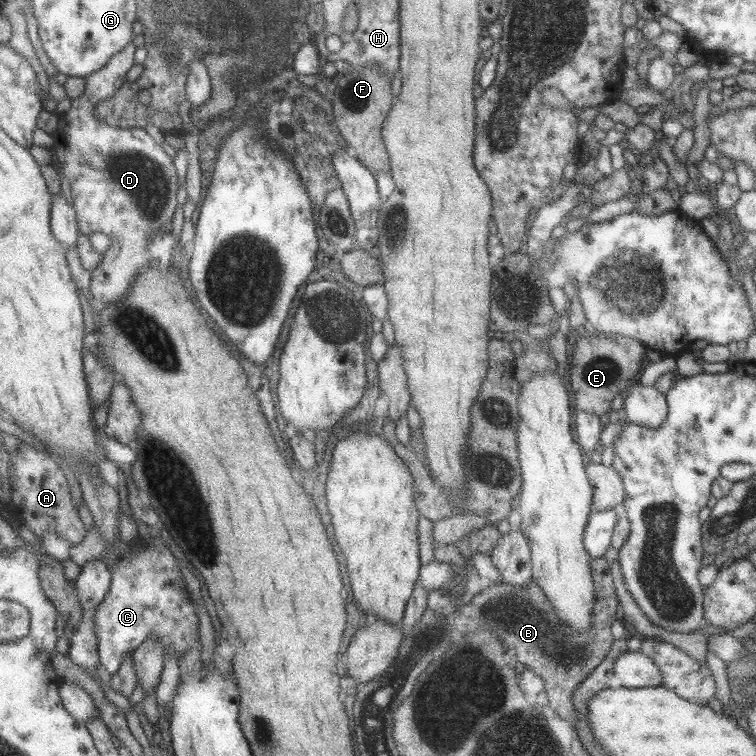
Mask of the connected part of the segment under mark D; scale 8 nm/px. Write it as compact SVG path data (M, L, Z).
M131 43L113 56L105 68L86 77L85 94L72 99L71 108L63 113L63 122L67 126L59 128L64 134L55 136L55 150L61 158L58 162L71 182L81 233L91 236L103 232L112 240L105 259L92 272L91 293L101 306L123 302L131 292L136 276L157 264L155 256L149 254L149 244L153 236L163 234L163 228L171 224L179 204L180 176L162 143L151 138L145 129L119 129L94 113L99 101L112 97L126 83L125 74L136 65L135 50L137 46Z

